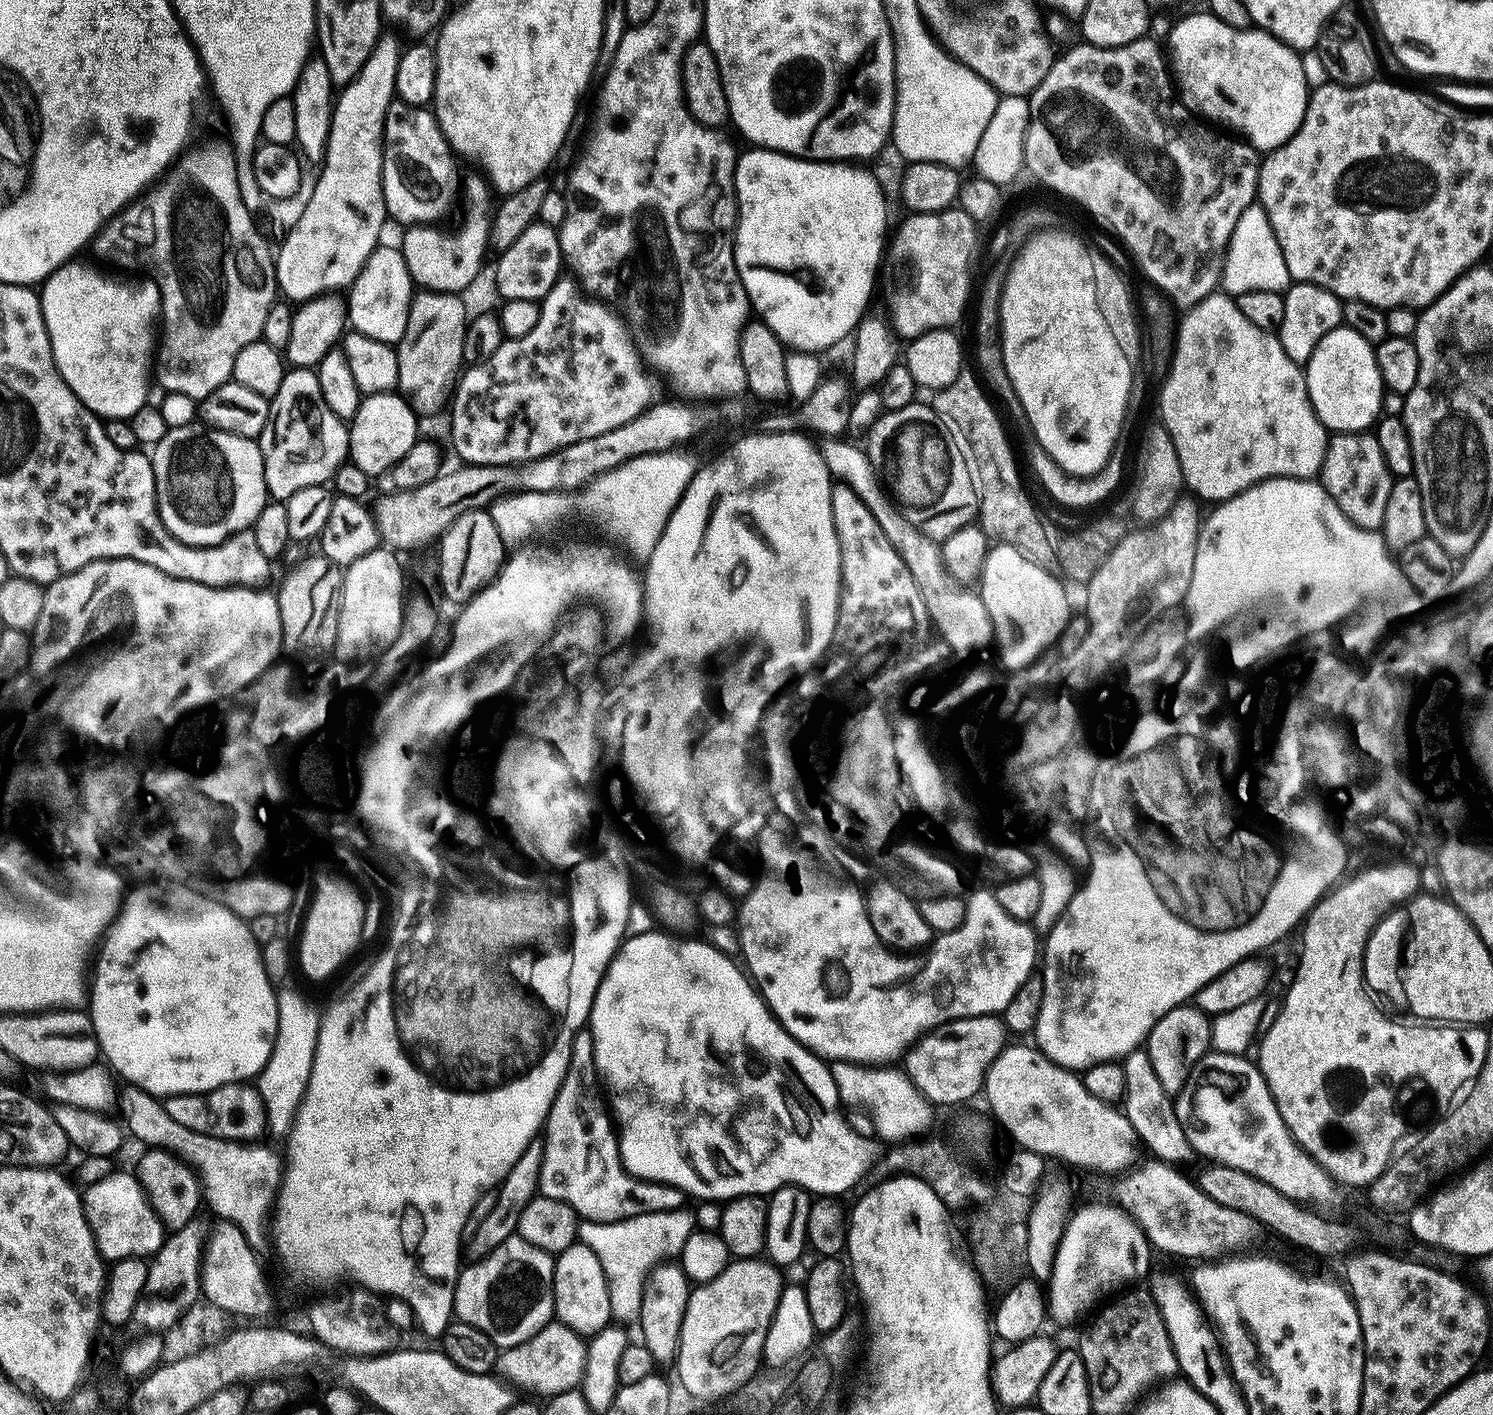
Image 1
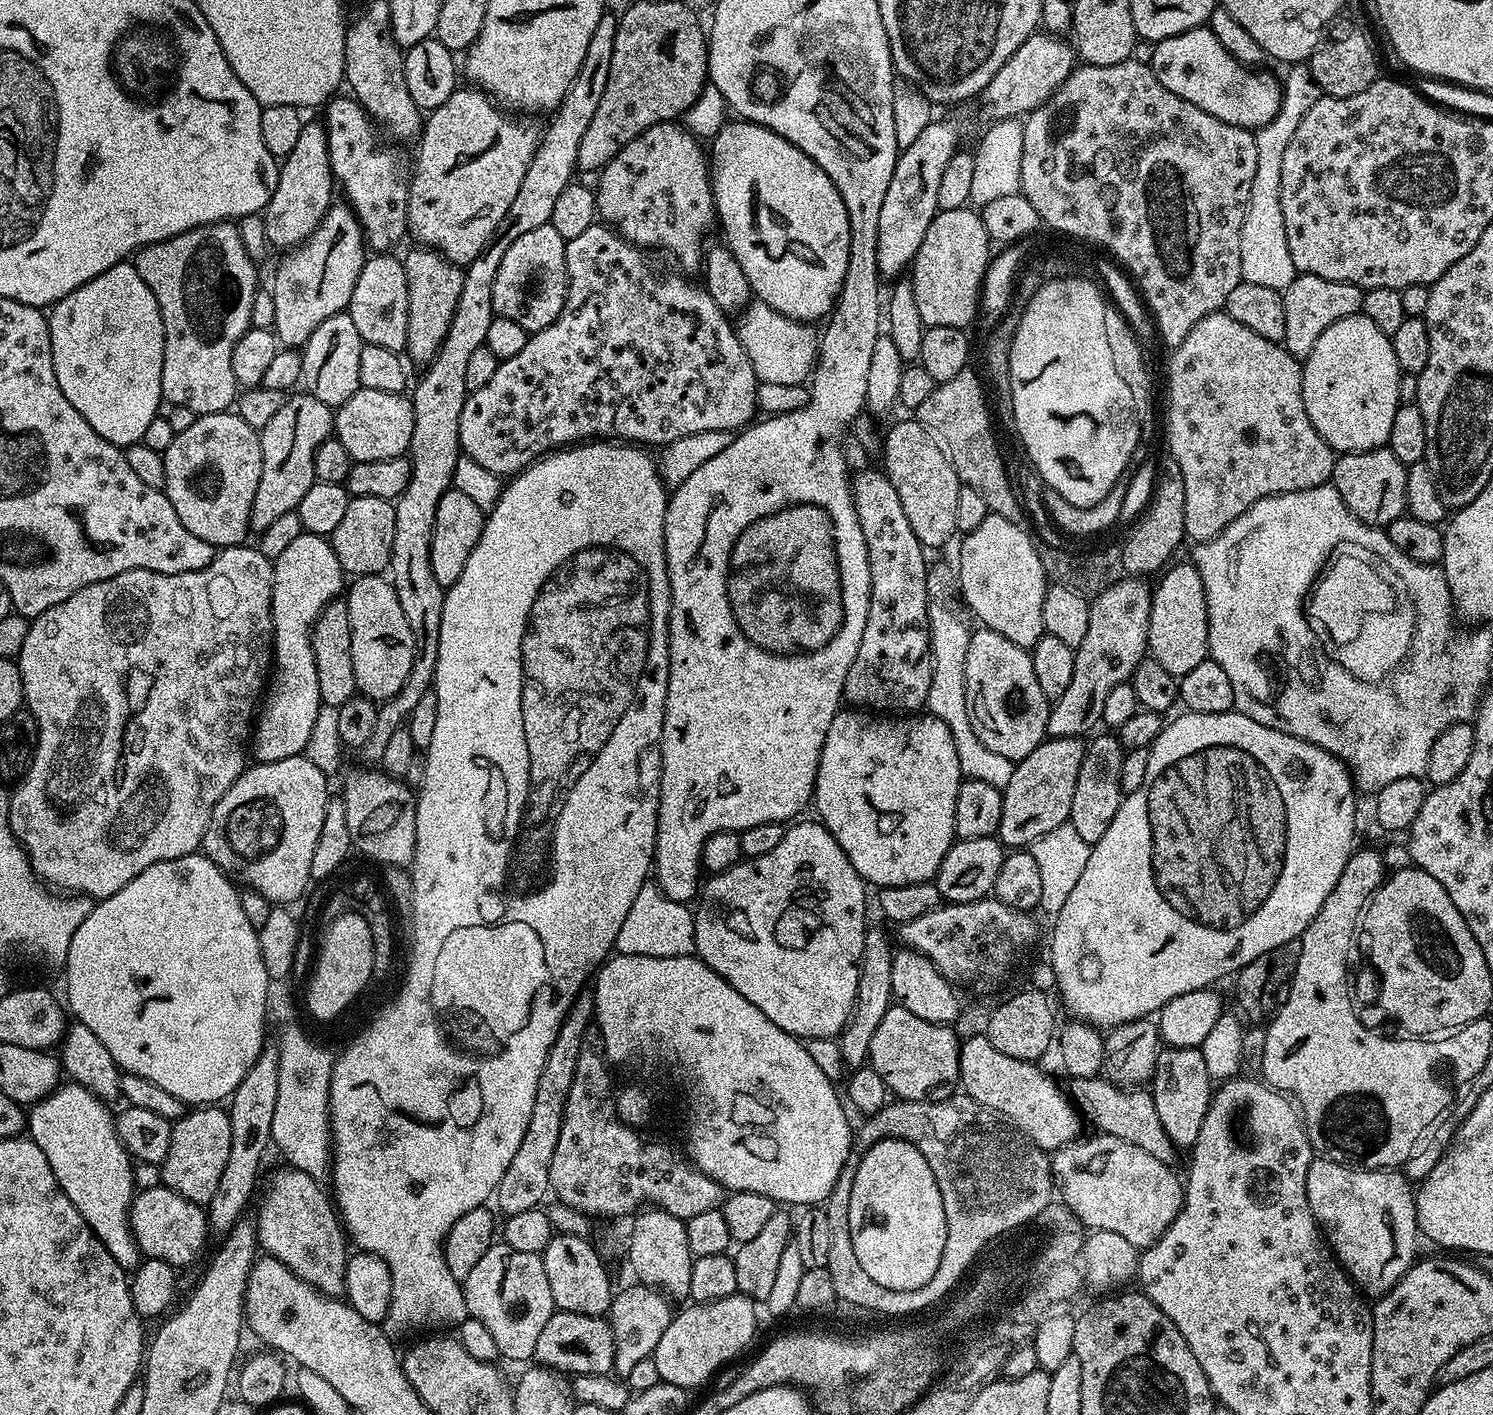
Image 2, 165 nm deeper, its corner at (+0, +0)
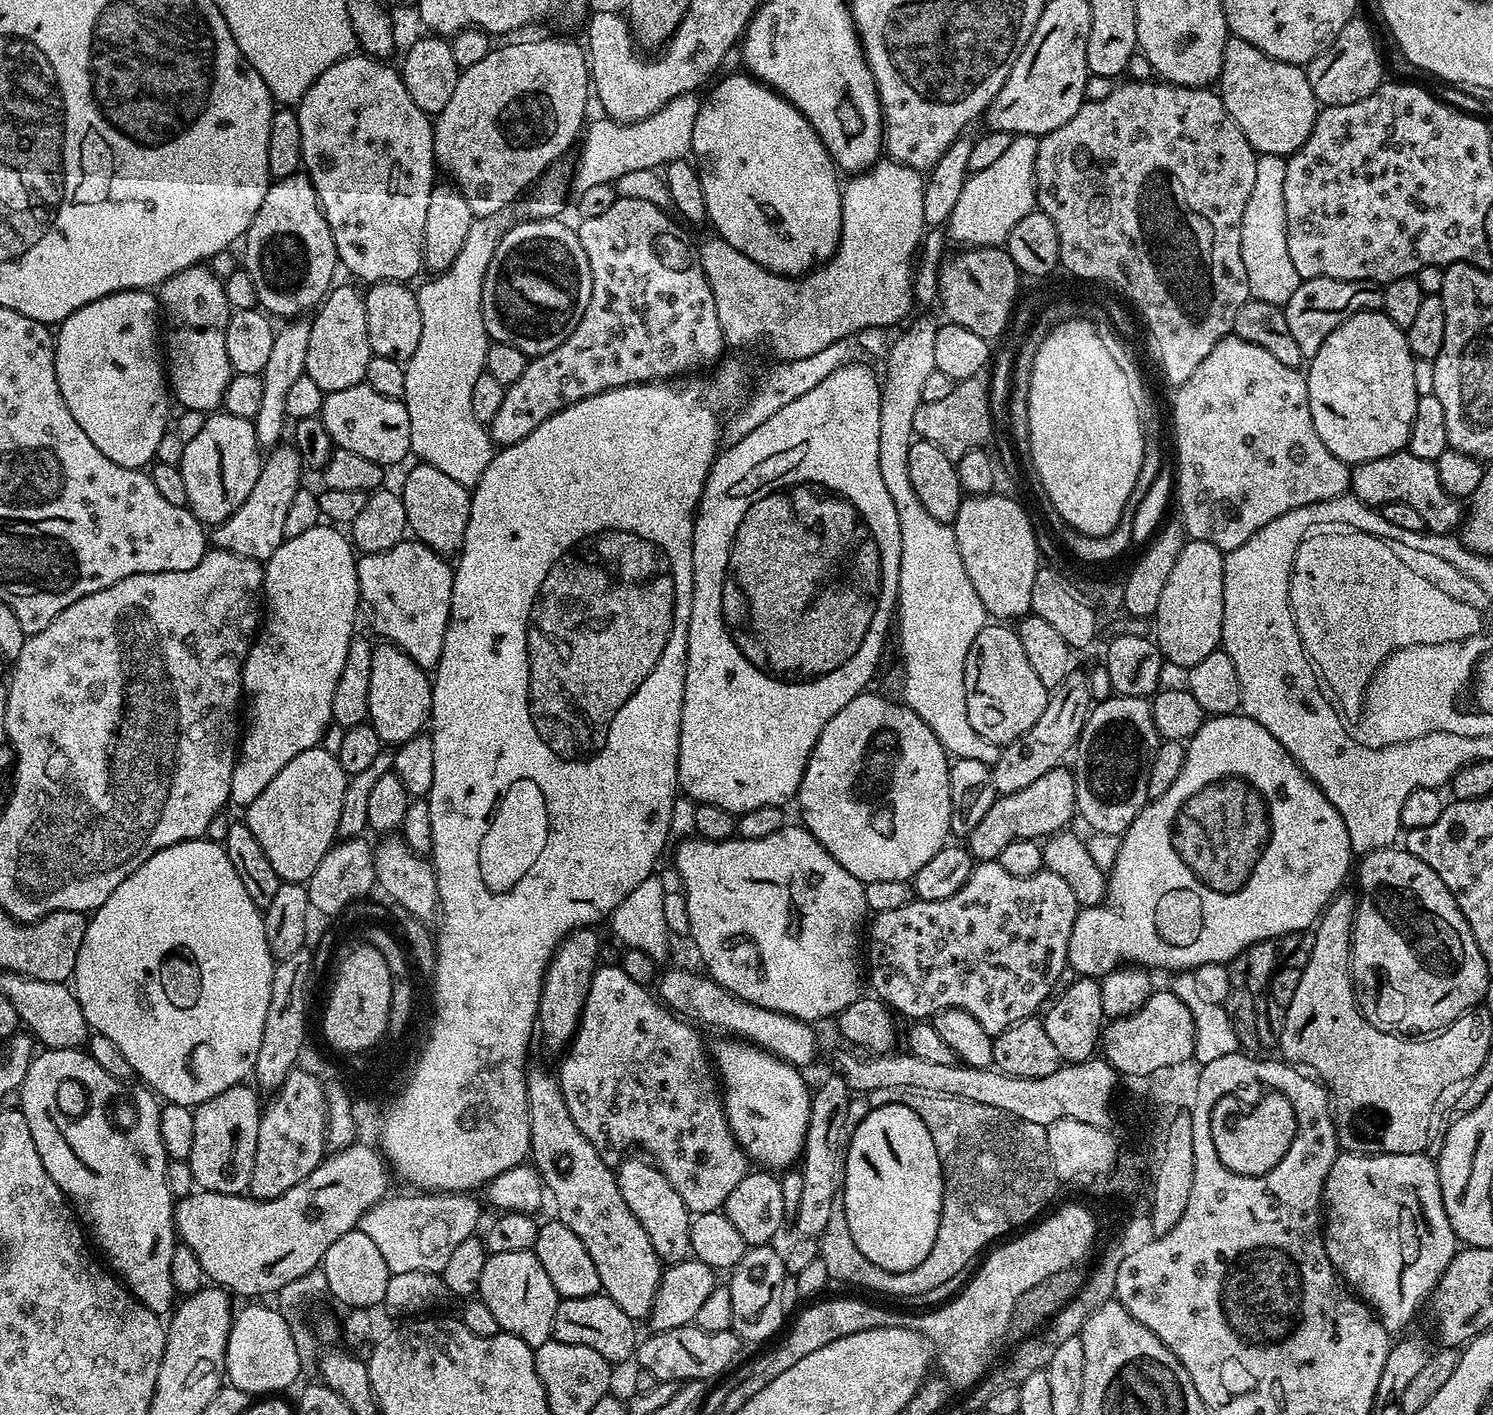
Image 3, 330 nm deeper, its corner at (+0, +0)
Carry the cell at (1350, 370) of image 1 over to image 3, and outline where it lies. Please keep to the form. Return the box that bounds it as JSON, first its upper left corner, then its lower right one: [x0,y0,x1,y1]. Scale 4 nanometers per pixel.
[1306,311,1416,466]

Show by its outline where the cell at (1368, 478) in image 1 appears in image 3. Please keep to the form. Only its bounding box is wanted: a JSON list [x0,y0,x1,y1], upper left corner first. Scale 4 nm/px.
[1350,450,1462,536]

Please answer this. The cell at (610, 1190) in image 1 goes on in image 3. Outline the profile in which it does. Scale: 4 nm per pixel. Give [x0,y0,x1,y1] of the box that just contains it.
[558,964,750,1213]

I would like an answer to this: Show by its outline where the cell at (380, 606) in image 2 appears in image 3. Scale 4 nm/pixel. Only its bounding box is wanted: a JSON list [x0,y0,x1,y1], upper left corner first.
[368,642,432,746]

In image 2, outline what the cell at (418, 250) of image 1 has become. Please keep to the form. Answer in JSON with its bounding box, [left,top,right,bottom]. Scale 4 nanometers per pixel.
[407,87,541,266]

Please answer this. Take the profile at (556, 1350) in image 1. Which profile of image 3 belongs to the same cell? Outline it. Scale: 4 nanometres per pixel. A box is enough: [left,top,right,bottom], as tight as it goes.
[552,1294,638,1366]

